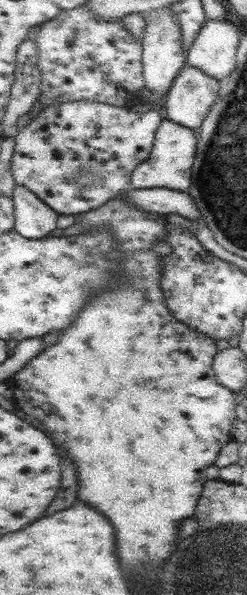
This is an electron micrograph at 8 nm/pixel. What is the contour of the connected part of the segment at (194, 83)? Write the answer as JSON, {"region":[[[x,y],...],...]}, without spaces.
{"region":[[[188,63],[182,74],[176,78],[175,86],[166,99],[168,117],[171,121],[190,127],[197,135],[202,130],[203,123],[210,114],[211,107],[219,99],[220,81],[207,72],[200,71],[200,67],[194,67]]]}

